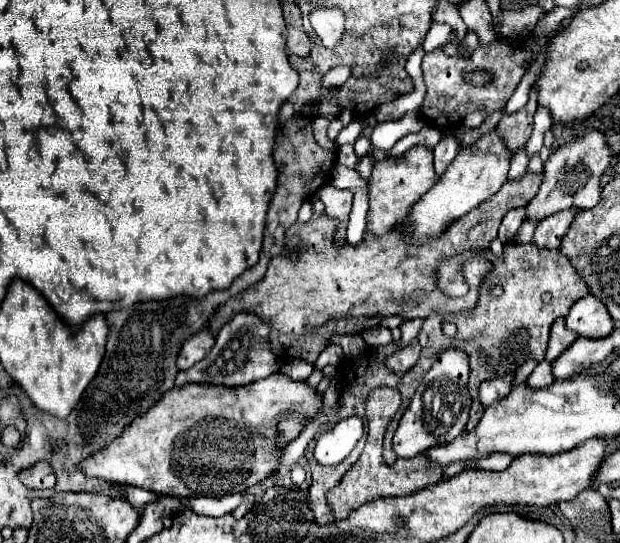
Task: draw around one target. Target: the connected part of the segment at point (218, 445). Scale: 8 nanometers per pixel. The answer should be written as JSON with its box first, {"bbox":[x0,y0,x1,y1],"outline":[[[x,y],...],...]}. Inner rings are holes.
{"bbox":[78,373,322,499],"outline":[[[276,373],[268,379],[260,379],[252,385],[240,389],[228,387],[206,387],[206,385],[184,385],[172,387],[164,397],[148,409],[144,415],[136,417],[120,437],[116,437],[108,447],[96,451],[88,459],[84,459],[78,467],[88,477],[98,477],[116,483],[128,483],[134,487],[142,487],[152,493],[164,493],[174,497],[216,497],[222,499],[226,495],[234,495],[238,491],[246,491],[248,487],[260,483],[270,471],[276,467],[280,451],[276,451],[276,435],[278,435],[278,415],[284,409],[292,409],[294,413],[314,415],[322,405],[322,395],[316,393],[304,381],[292,381],[290,377]]]}

